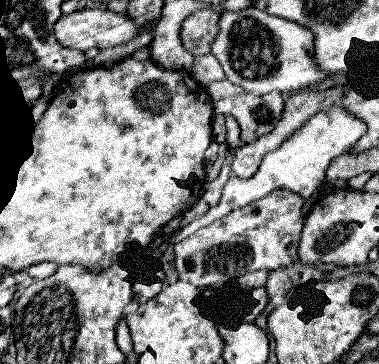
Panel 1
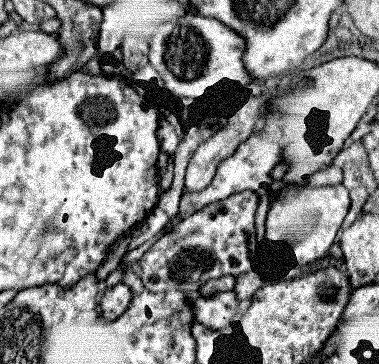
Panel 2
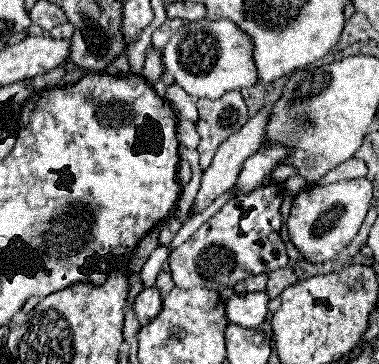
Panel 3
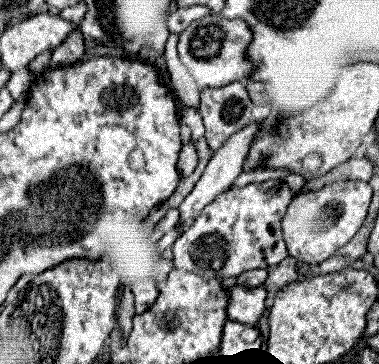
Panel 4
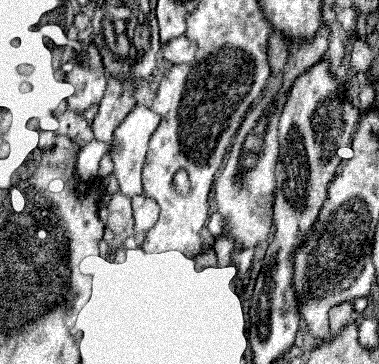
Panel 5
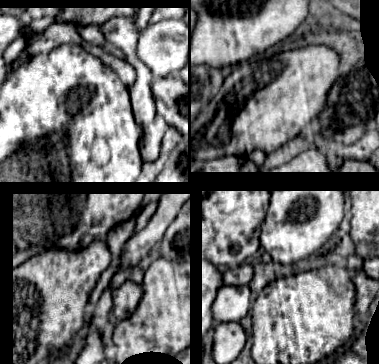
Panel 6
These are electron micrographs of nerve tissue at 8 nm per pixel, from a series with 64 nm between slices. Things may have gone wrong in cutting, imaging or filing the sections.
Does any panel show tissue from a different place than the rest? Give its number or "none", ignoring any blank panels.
5

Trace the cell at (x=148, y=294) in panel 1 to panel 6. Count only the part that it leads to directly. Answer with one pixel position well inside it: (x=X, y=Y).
(x=125, y=298)

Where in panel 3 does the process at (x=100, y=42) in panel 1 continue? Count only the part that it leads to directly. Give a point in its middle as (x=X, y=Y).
(x=33, y=57)

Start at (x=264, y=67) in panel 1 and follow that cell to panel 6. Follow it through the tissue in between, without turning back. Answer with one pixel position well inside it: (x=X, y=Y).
(x=164, y=47)

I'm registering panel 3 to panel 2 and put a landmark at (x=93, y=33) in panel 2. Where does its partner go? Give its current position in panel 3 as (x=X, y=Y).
(x=110, y=37)

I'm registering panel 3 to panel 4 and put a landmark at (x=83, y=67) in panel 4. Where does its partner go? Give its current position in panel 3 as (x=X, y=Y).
(x=73, y=86)

